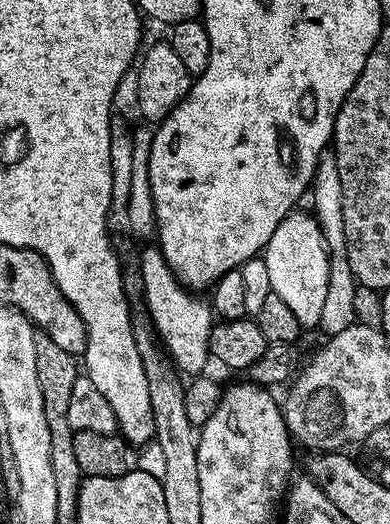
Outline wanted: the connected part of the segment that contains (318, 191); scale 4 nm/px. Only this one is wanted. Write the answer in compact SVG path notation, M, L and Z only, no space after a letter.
M326 149L320 156L312 183L313 194L314 207L312 207L312 210L317 217L318 226L322 229L322 235L328 244L328 249L333 255L330 259L328 293L324 299L324 308L320 312L320 320L317 325L319 331L323 330L323 335L329 336L336 332L344 332L344 328L354 325L354 313L356 312L354 297L358 287L346 259L346 237L344 236L344 216L342 215L342 185L340 184L340 172L338 171L333 149Z

